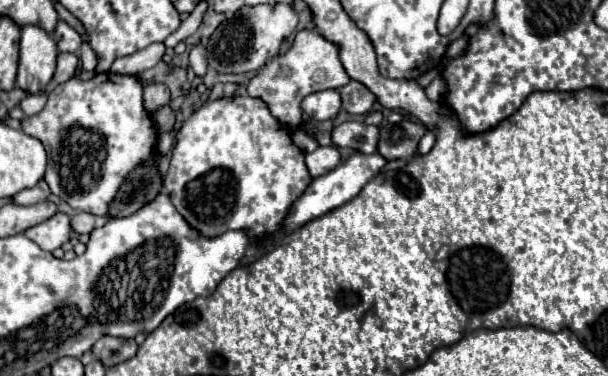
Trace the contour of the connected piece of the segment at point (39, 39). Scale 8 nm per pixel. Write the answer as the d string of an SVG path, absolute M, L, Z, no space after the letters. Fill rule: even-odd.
M34 24L22 26L16 86L30 94L38 94L40 90L44 90L56 70L56 56L58 46L52 34Z

